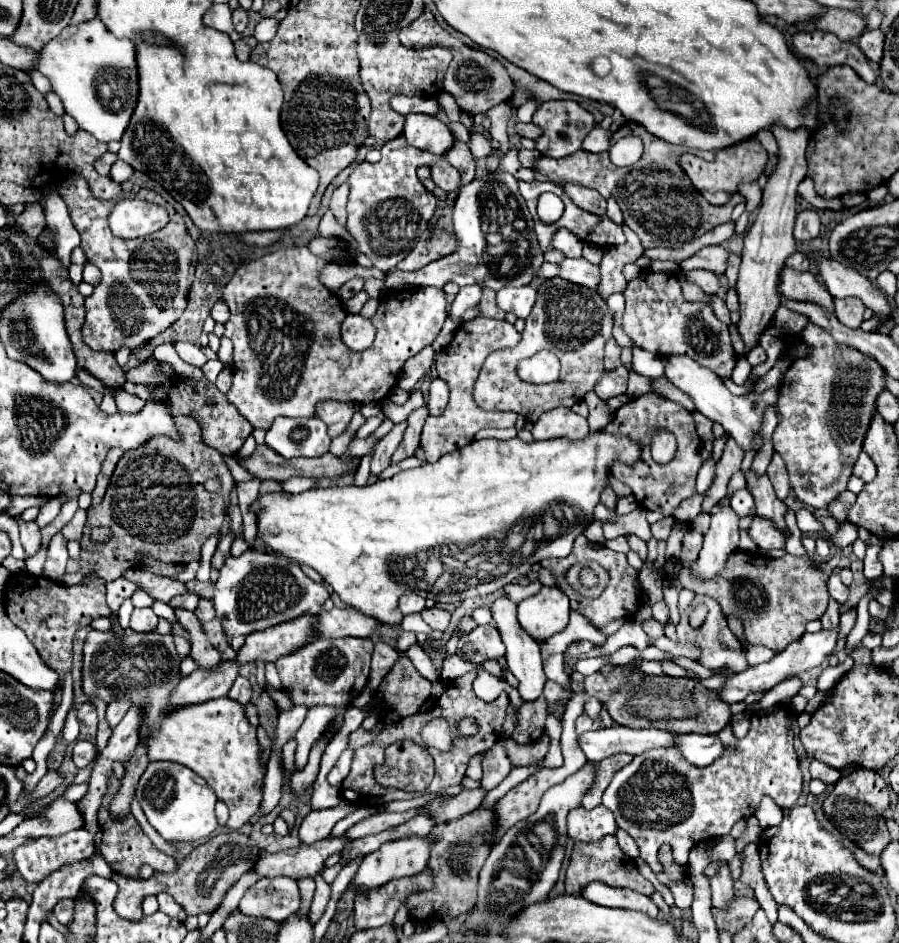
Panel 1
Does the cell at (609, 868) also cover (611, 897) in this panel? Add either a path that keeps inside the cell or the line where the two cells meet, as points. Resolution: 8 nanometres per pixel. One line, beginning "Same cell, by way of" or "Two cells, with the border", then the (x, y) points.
Two cells, with the border (581, 895), (585, 886), (597, 881), (602, 883), (602, 885), (626, 888), (651, 897)

